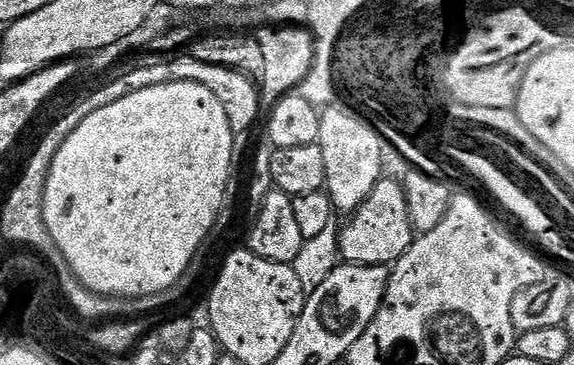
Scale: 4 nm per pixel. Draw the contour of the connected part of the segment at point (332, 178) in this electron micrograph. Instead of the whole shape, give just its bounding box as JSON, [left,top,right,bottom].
[317,109,383,212]

